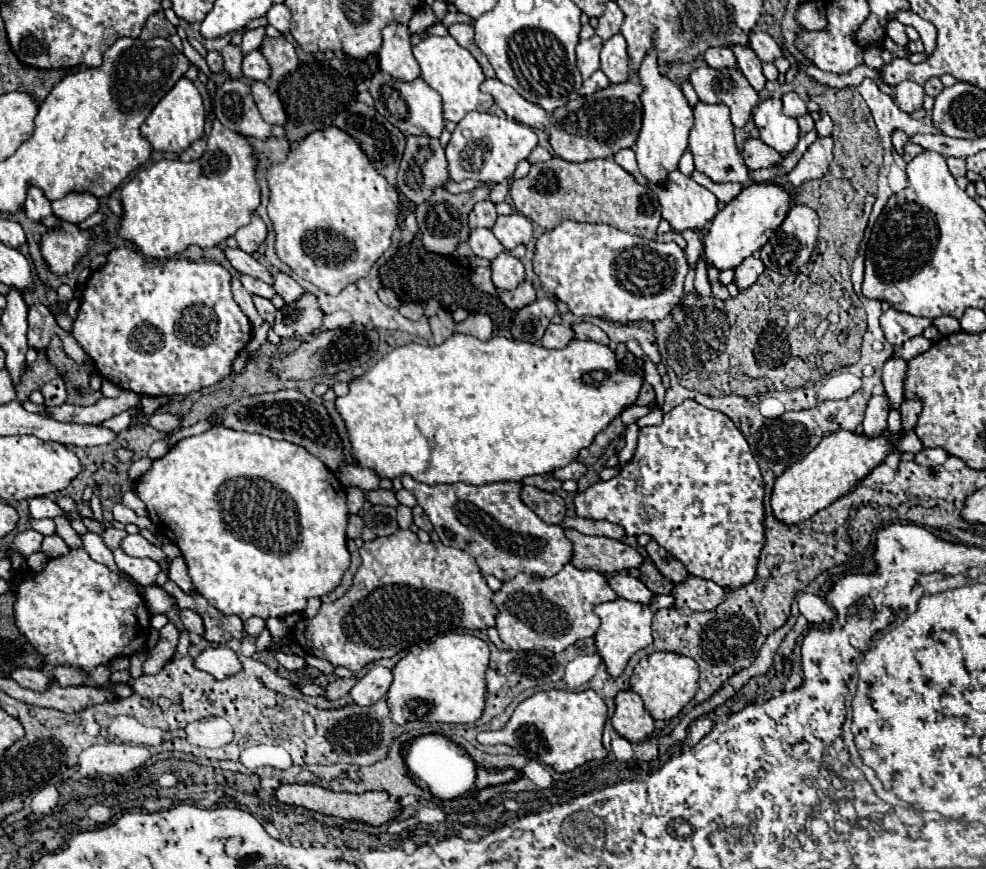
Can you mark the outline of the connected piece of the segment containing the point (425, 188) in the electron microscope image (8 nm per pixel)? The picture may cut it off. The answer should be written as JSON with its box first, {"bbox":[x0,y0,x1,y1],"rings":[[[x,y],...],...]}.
{"bbox":[398,137,448,203],"rings":[[[408,137],[404,157],[398,171],[398,189],[412,201],[424,203],[434,187],[448,179],[444,149],[432,137]]]}

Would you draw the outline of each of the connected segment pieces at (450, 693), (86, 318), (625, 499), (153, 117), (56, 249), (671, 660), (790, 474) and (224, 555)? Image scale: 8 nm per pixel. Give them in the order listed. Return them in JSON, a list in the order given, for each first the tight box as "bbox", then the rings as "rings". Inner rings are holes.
[{"bbox":[386,633,488,725],"rings":[[[446,633],[434,641],[428,641],[424,647],[410,651],[404,655],[392,675],[394,681],[388,689],[386,701],[392,713],[392,721],[396,725],[404,725],[408,721],[424,721],[424,723],[474,723],[480,719],[486,701],[486,679],[484,673],[488,669],[488,645],[474,635],[458,635]]]},{"bbox":[72,247,252,397],"rings":[[[120,247],[108,253],[108,263],[90,275],[86,289],[82,293],[80,299],[80,309],[78,309],[78,317],[74,321],[74,329],[72,329],[72,337],[80,343],[80,347],[88,353],[88,357],[92,359],[96,371],[108,379],[110,383],[134,391],[138,395],[150,395],[150,397],[158,397],[158,395],[188,395],[194,391],[200,391],[202,387],[210,387],[220,383],[222,379],[226,379],[232,373],[232,363],[236,359],[236,355],[248,345],[248,341],[252,339],[252,325],[248,321],[248,317],[242,313],[242,309],[238,307],[238,303],[232,299],[230,293],[230,273],[220,265],[220,263],[212,263],[212,261],[186,261],[186,259],[168,259],[162,261],[160,265],[152,265],[146,261],[144,255],[140,255],[134,249],[128,247]]]},{"bbox":[574,399,764,589],"rings":[[[686,399],[672,411],[664,413],[660,425],[642,427],[638,431],[634,459],[622,467],[618,477],[600,481],[584,493],[576,493],[574,503],[578,517],[620,523],[630,537],[642,533],[652,535],[654,541],[684,563],[690,575],[710,579],[720,587],[738,589],[756,577],[756,565],[764,547],[762,497],[764,481],[740,429],[728,415]]]},{"bbox":[140,77,204,153],"rings":[[[182,77],[152,109],[152,113],[142,123],[140,133],[144,139],[148,139],[152,149],[170,153],[180,153],[188,149],[196,139],[200,139],[204,135],[204,103],[194,83]]]},{"bbox":[42,221,92,275],"rings":[[[62,221],[60,227],[56,227],[56,229],[52,229],[52,231],[48,231],[48,233],[42,235],[42,255],[44,255],[46,263],[50,265],[50,269],[52,269],[56,275],[64,275],[64,273],[68,273],[68,271],[74,269],[76,261],[78,261],[82,255],[86,255],[88,247],[90,247],[90,243],[92,243],[90,237],[92,237],[92,235],[90,235],[88,231],[82,231],[78,225],[72,225],[72,223]]]},{"bbox":[630,651,698,721],"rings":[[[666,651],[652,653],[634,667],[634,673],[630,677],[630,689],[642,697],[646,711],[654,719],[668,721],[676,717],[694,697],[698,689],[698,665],[690,657],[684,657],[684,655],[666,653]]]},{"bbox":[770,429,892,525],"rings":[[[842,429],[834,431],[832,435],[824,437],[816,445],[816,449],[810,451],[804,459],[792,463],[792,467],[786,467],[784,473],[774,481],[770,497],[774,517],[784,525],[796,525],[800,521],[806,521],[816,511],[828,507],[832,501],[856,487],[858,481],[862,481],[876,465],[884,461],[890,449],[892,441],[886,433],[878,439],[868,439],[860,433],[850,433]]]},{"bbox":[134,425,350,621],"rings":[[[218,425],[202,435],[178,441],[164,457],[152,461],[152,467],[138,477],[134,493],[146,503],[148,517],[156,525],[156,529],[162,531],[182,551],[182,557],[188,565],[188,575],[196,591],[202,597],[206,597],[210,605],[220,609],[224,615],[238,615],[242,621],[250,617],[260,617],[266,621],[268,617],[284,619],[290,613],[302,613],[308,599],[322,597],[334,591],[340,585],[342,575],[350,565],[350,553],[346,549],[346,521],[348,521],[346,489],[320,459],[310,455],[304,447],[296,447],[294,443],[268,439],[266,435],[256,435],[256,433],[246,433],[246,431],[232,431],[228,427]],[[288,547],[296,547],[296,549],[294,553],[284,555],[282,551],[288,551]]]}]

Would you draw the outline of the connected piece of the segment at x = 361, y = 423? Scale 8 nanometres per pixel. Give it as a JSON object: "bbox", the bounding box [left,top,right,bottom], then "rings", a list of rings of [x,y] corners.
{"bbox":[334,333,644,485],"rings":[[[454,333],[442,345],[432,345],[430,347],[430,345],[420,345],[420,343],[408,343],[408,345],[392,349],[386,357],[382,357],[362,377],[352,379],[348,383],[350,391],[342,397],[336,397],[334,405],[336,405],[338,413],[342,415],[342,419],[346,423],[348,439],[350,439],[350,447],[352,447],[352,455],[356,459],[356,463],[360,467],[372,469],[382,479],[394,479],[394,477],[410,475],[412,479],[416,479],[420,483],[428,483],[428,485],[456,483],[456,481],[470,483],[470,485],[500,483],[500,481],[522,481],[524,477],[550,473],[550,471],[556,471],[556,469],[566,467],[568,463],[572,463],[580,449],[588,447],[594,441],[594,437],[602,429],[606,429],[608,423],[616,415],[622,413],[622,409],[626,409],[628,405],[632,405],[636,401],[644,379],[636,373],[638,369],[634,365],[634,355],[632,353],[628,353],[624,363],[626,363],[628,371],[624,371],[622,365],[616,361],[614,349],[610,349],[602,343],[594,343],[594,341],[574,339],[566,349],[552,351],[552,349],[544,349],[544,347],[538,347],[538,345],[532,345],[532,343],[512,341],[512,339],[506,339],[506,337],[492,337],[490,341],[480,341],[472,335]]]}

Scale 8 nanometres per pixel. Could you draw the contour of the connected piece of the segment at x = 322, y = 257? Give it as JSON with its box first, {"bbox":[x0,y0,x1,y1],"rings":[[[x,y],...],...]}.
{"bbox":[266,127,398,295],"rings":[[[338,127],[314,131],[300,143],[294,143],[286,161],[266,171],[270,187],[268,217],[276,233],[276,255],[298,277],[314,283],[328,295],[338,295],[346,285],[366,277],[376,259],[390,247],[392,231],[398,227],[398,193],[376,173],[360,145]]]}

